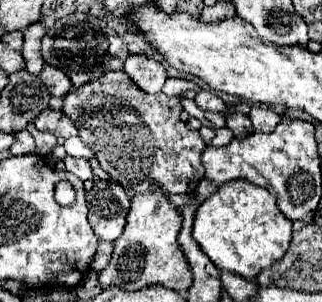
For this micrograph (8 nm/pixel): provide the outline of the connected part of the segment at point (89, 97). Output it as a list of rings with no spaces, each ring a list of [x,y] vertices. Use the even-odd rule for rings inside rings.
[[[111,71],[111,73],[105,73],[101,77],[101,81],[91,81],[87,85],[77,87],[77,89],[73,87],[69,91],[69,95],[65,97],[63,113],[79,129],[81,141],[91,143],[99,165],[123,189],[127,189],[127,185],[139,185],[141,193],[145,193],[149,189],[155,189],[155,187],[161,187],[167,193],[183,193],[183,191],[189,189],[189,183],[193,179],[201,179],[205,175],[203,165],[201,165],[201,155],[203,155],[203,149],[207,145],[201,139],[199,131],[189,129],[187,123],[181,121],[179,99],[177,97],[169,99],[163,93],[147,95],[123,71]]]

